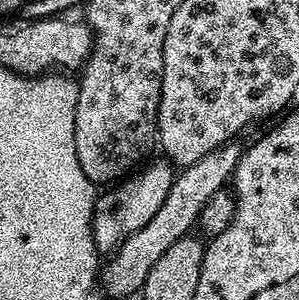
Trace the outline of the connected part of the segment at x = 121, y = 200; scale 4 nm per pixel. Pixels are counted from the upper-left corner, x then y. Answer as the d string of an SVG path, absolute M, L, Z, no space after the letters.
M159 160L147 162L112 188L105 190L108 192L104 195L97 196L93 211L93 241L101 254L112 253L132 233L143 228L167 199L176 173L172 163Z

